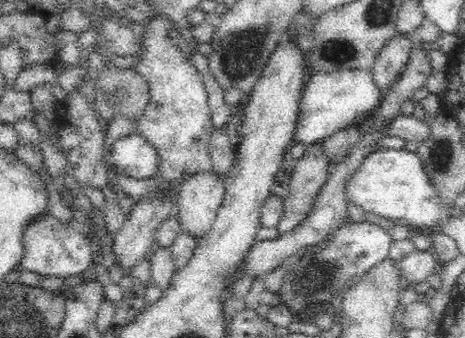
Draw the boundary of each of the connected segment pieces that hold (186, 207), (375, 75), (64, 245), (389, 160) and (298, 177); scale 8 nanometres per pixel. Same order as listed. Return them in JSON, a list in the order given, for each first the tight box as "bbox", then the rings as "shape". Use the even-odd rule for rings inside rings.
[{"bbox":[176,171,224,241],"shape":[[[212,171],[193,174],[179,186],[176,206],[180,232],[202,241],[223,203],[224,178]]]},{"bbox":[370,32,416,96],"shape":[[[397,32],[386,42],[383,50],[376,57],[370,75],[381,96],[388,92],[392,82],[402,74],[416,43],[413,36]]]},{"bbox":[17,210,93,277],"shape":[[[48,210],[34,216],[24,228],[24,253],[17,270],[35,272],[42,277],[81,276],[93,264],[91,247],[87,239],[73,224],[62,224]]]},{"bbox":[344,149,446,233],"shape":[[[385,149],[369,154],[344,186],[344,199],[346,207],[353,204],[361,208],[364,214],[393,221],[406,220],[412,230],[429,233],[435,231],[438,220],[446,216],[434,185],[426,178],[420,157],[406,149]]]},{"bbox":[275,141,333,236],"shape":[[[324,141],[307,146],[303,157],[291,171],[288,196],[283,200],[284,214],[275,226],[279,236],[286,236],[306,218],[316,195],[327,181],[333,162],[325,153]]]}]

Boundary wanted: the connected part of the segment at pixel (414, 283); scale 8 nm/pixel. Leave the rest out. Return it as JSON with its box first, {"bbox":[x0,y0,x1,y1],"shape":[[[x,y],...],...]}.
{"bbox":[400,250,441,291],"shape":[[[431,250],[427,252],[414,251],[408,254],[400,263],[402,278],[406,278],[410,288],[422,291],[427,287],[427,280],[440,271],[441,263]]]}

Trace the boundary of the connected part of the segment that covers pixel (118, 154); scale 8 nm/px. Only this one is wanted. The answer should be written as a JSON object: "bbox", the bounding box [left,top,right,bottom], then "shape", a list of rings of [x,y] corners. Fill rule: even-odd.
{"bbox":[105,134,161,180],"shape":[[[141,134],[120,137],[111,148],[105,154],[105,163],[109,169],[136,180],[158,177],[161,160],[157,148]]]}

